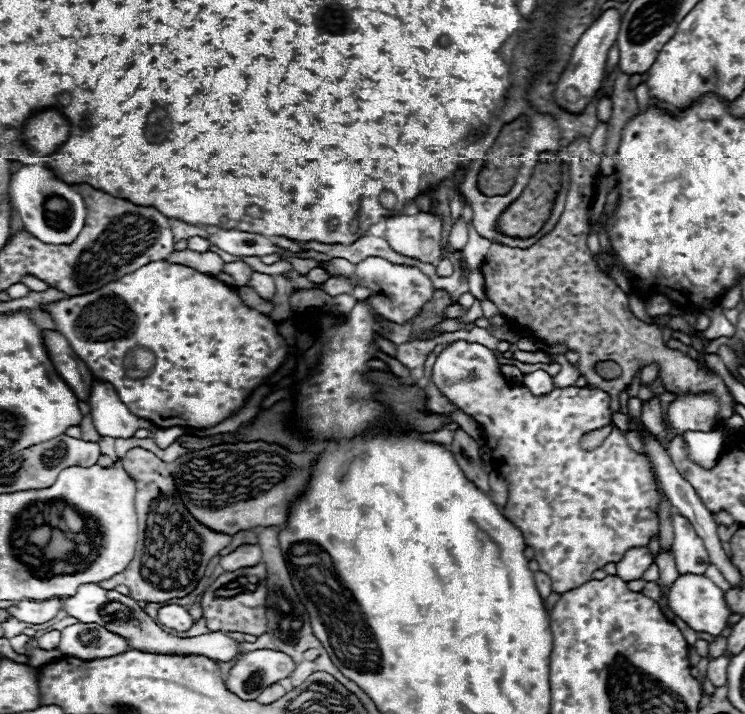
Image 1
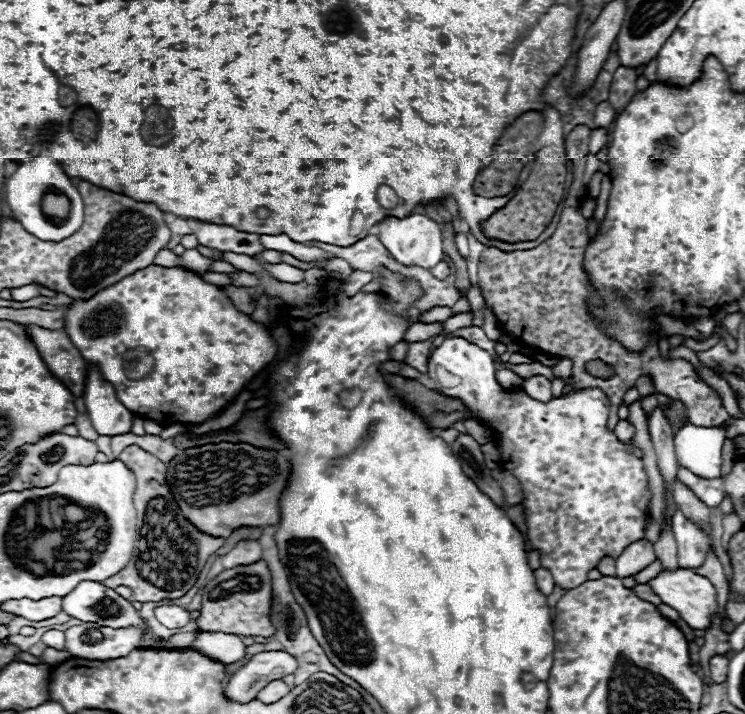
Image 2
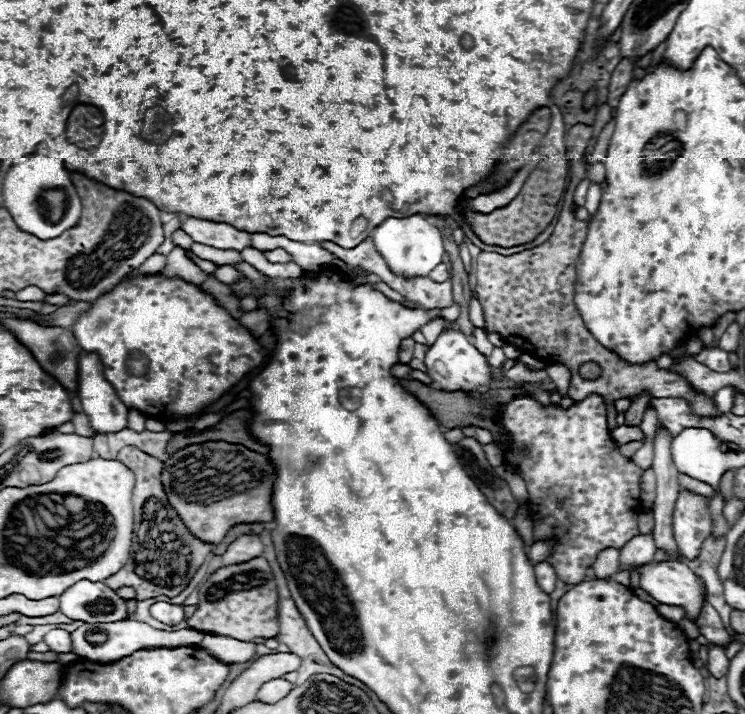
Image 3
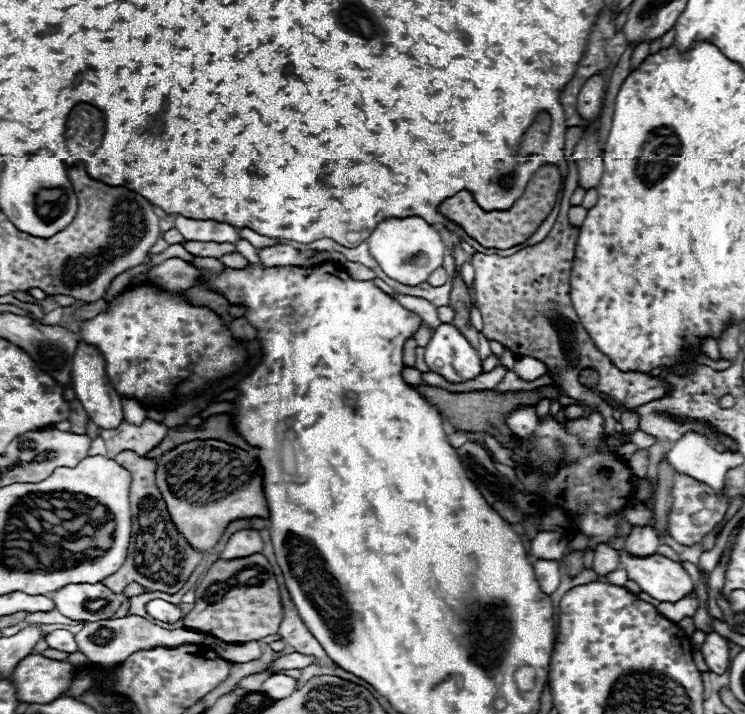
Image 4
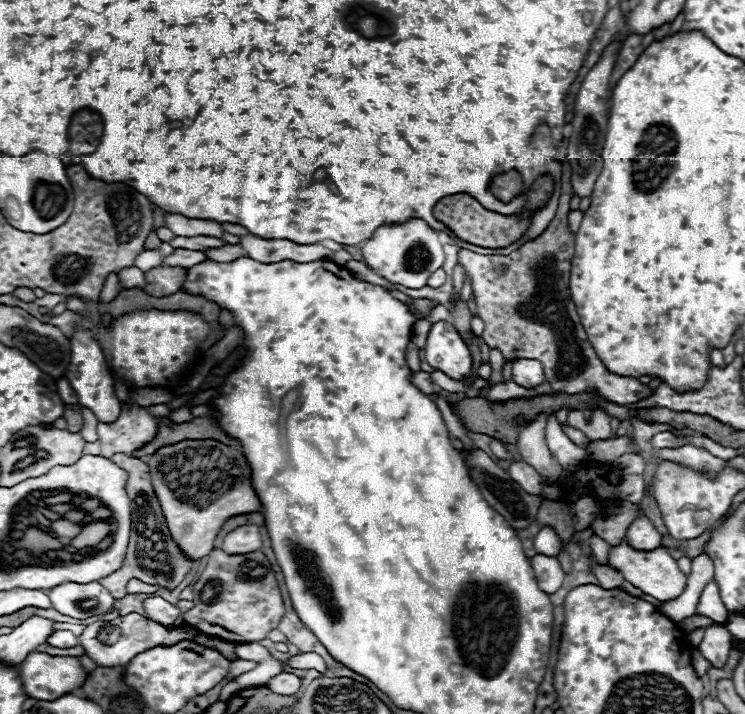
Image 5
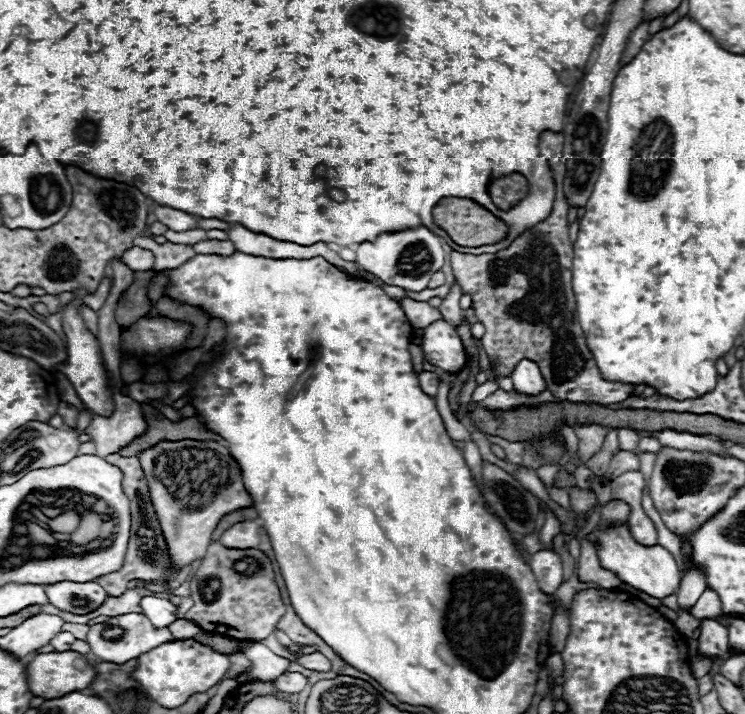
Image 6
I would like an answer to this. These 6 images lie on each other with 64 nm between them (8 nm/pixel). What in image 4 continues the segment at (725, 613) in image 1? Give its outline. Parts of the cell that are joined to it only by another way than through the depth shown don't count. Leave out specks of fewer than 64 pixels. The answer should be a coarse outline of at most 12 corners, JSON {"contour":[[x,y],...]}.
{"contour":[[654,554],[620,566],[642,592],[678,602],[694,592],[682,564]]}

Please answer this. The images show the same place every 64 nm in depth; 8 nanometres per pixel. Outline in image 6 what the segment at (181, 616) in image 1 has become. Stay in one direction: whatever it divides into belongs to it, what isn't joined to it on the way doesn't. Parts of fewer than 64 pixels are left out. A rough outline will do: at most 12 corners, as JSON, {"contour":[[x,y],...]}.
{"contour":[[146,596],[140,606],[156,626],[176,620],[176,606],[166,598]]}

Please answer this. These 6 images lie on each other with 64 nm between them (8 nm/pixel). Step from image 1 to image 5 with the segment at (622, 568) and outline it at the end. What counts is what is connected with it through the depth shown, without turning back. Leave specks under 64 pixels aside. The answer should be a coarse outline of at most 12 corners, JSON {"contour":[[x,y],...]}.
{"contour":[[638,518],[628,528],[634,550],[660,548],[660,534],[648,518]]}

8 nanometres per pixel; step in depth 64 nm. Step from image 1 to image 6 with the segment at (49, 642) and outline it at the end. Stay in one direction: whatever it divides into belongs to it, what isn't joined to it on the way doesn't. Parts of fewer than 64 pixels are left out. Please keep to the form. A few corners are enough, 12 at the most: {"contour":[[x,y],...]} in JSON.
{"contour":[[58,632],[50,640],[58,652],[70,648],[76,638],[70,632]]}

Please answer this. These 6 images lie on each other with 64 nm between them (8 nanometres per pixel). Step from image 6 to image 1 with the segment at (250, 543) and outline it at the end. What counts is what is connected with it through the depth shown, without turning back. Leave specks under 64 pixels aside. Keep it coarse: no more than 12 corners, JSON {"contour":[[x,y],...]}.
{"contour":[[244,544],[222,556],[224,572],[256,566],[260,548]]}

